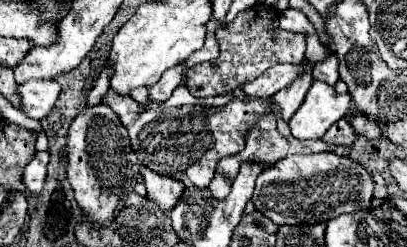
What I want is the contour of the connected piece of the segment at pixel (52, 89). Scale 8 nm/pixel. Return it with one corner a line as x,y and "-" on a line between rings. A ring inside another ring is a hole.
26,80
16,86
16,92
22,102
22,112
28,118
40,120
54,108
60,96
60,84
56,80

